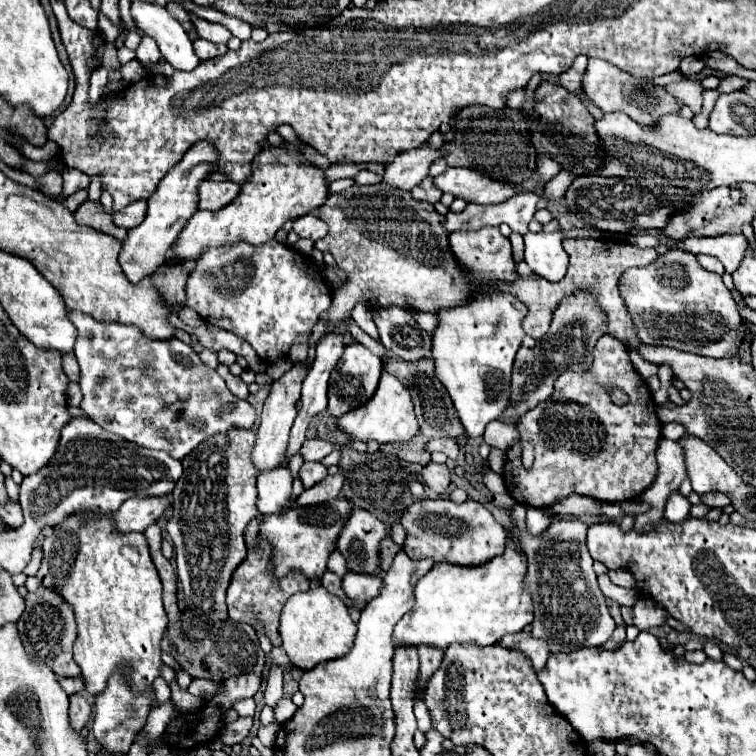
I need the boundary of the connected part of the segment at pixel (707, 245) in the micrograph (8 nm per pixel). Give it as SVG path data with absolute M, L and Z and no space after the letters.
M722 234L722 236L714 236L714 238L686 238L686 240L678 242L676 246L694 256L698 256L698 254L716 256L722 262L726 274L732 274L744 258L746 244L748 244L748 240L744 234Z

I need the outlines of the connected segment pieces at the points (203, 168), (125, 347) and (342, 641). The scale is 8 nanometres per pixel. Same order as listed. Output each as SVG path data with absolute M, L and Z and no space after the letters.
M202 140L196 142L186 152L182 162L176 164L166 174L166 178L162 178L162 182L158 184L158 190L148 198L148 212L146 212L144 222L128 232L130 236L126 238L122 252L120 252L120 266L130 282L138 284L142 278L150 276L164 262L174 238L178 238L178 234L182 232L182 228L186 226L186 222L192 218L192 214L198 208L200 182L206 180L212 172L216 172L214 166L210 166L214 158L218 158L218 152L214 150L214 146Z
M68 310L70 322L76 326L76 358L80 364L80 388L82 388L82 404L80 408L86 412L90 420L100 424L104 430L110 430L138 446L164 450L172 458L182 460L190 454L202 440L222 432L228 428L252 428L256 420L254 408L238 400L228 388L220 374L208 366L204 366L198 354L178 338L170 338L166 342L158 342L154 338L146 338L142 330L136 326L126 326L118 322L98 322L88 314L78 314L76 310Z
M312 586L308 592L298 592L288 598L280 614L280 636L282 646L292 662L300 670L310 670L320 662L340 658L350 652L354 644L356 624L352 622L348 608L340 598L330 594L324 586Z

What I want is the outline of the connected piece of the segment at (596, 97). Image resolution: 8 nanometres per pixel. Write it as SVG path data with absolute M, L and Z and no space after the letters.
M600 58L588 60L588 66L582 78L582 92L602 112L624 112L640 126L654 126L654 122L658 122L658 118L662 118L664 114L680 112L680 102L674 96L670 96L662 86L652 84L652 94L650 94L648 88L640 84L638 78L634 78L632 74L626 74L624 70L618 70L618 66Z

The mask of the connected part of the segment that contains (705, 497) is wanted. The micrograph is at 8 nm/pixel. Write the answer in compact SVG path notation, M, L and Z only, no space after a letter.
M702 494L700 496L704 504L712 506L712 508L722 508L722 506L728 506L728 498L726 494Z

